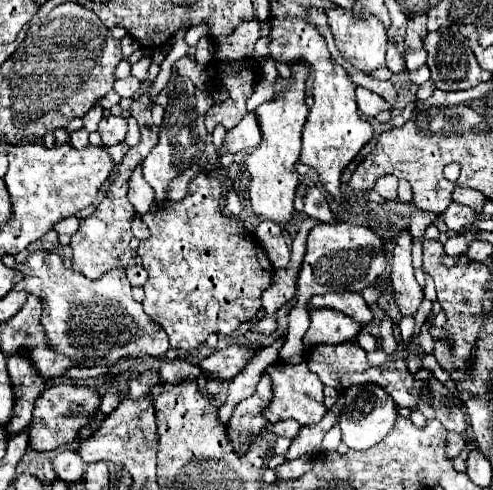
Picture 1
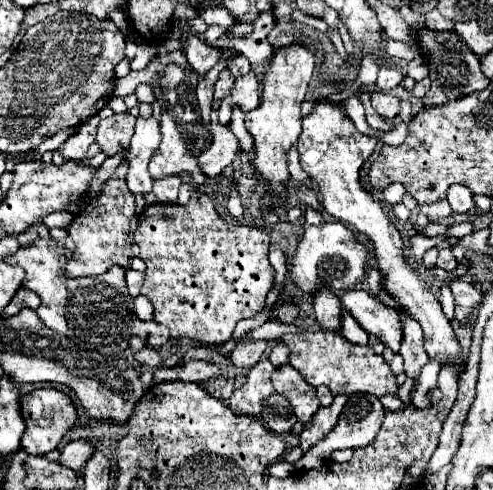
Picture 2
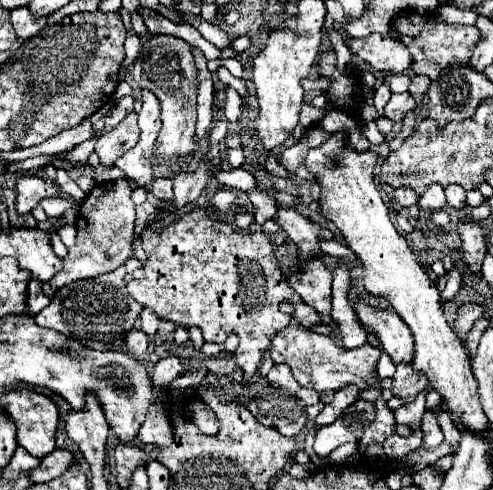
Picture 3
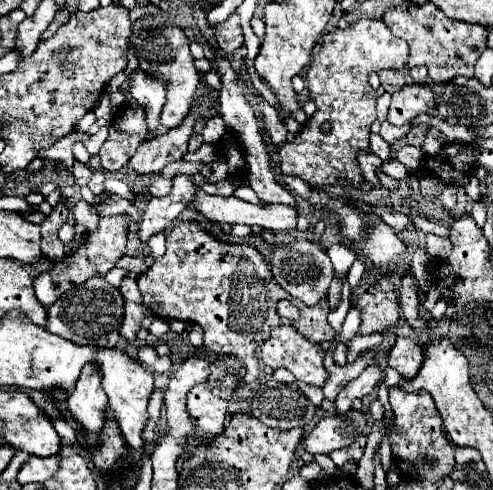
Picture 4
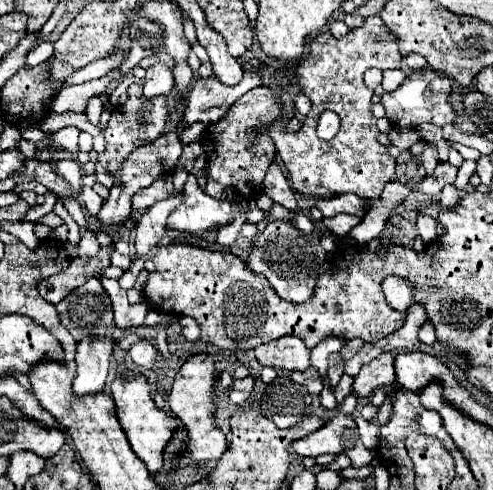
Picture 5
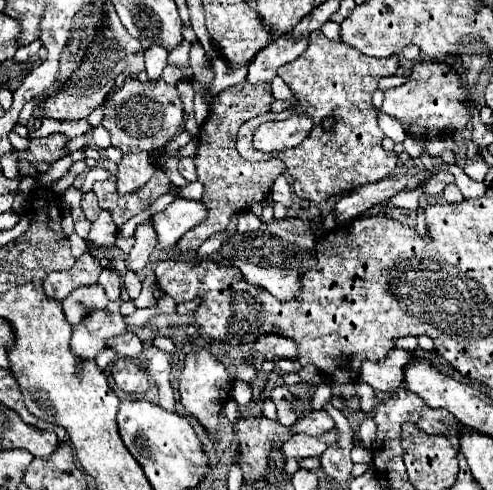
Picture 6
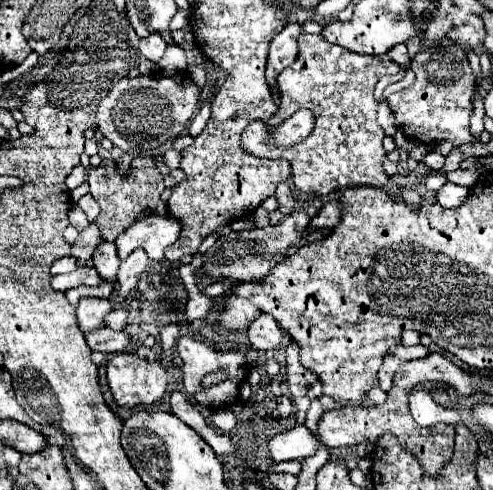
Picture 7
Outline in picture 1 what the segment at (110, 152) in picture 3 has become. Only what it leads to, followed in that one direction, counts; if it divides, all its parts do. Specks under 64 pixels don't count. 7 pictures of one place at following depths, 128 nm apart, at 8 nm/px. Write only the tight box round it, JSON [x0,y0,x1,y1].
[98,116,128,146]

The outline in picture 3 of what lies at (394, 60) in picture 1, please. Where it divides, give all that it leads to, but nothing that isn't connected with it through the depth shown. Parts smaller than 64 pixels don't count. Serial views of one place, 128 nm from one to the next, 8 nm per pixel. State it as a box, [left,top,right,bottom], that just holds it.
[374,82,390,116]

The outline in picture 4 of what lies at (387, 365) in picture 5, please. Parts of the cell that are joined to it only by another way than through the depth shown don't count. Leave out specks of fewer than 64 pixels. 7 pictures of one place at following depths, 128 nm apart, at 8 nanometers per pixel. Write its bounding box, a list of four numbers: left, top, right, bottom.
[336,364,384,414]

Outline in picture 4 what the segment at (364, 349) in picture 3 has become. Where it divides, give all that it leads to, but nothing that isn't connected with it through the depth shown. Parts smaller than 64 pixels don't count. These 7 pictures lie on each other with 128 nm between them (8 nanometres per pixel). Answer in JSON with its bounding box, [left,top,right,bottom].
[260,299,328,386]

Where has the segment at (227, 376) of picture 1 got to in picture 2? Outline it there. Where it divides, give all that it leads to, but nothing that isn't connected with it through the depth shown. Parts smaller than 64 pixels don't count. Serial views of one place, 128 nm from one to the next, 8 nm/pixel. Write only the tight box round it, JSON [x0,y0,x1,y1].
[152,360,220,382]

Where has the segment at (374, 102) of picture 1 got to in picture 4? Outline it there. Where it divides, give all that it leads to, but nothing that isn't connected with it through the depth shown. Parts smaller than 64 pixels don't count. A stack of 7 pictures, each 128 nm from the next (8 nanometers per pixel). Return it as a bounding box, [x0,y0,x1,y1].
[388,84,436,126]

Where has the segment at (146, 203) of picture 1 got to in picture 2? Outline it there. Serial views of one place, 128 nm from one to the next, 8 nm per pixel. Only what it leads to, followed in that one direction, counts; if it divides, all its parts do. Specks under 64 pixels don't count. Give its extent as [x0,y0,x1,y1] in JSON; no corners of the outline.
[124,118,162,196]

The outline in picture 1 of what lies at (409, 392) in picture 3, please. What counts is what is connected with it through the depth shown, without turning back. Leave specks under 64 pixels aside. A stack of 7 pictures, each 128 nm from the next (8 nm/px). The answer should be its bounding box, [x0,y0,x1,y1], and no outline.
[390,232,424,318]

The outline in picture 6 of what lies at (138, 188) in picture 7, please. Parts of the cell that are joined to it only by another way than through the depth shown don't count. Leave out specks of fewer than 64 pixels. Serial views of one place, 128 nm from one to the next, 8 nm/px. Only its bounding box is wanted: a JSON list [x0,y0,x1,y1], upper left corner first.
[94,168,170,228]

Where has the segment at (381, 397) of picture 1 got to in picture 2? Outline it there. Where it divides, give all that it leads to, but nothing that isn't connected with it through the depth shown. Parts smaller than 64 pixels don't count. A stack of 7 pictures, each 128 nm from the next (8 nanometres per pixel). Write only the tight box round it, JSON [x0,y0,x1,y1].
[298,394,384,470]

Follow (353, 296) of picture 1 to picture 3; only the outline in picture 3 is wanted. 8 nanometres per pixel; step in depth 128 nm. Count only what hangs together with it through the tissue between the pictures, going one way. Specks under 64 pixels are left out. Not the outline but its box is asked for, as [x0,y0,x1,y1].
[354,300,414,364]

